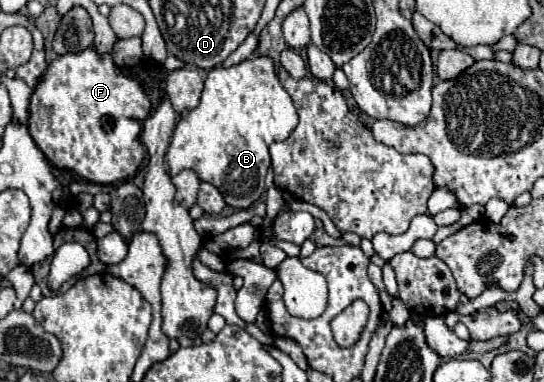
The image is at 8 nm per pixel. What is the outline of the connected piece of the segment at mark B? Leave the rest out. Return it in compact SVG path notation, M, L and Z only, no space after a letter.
M269 57L247 59L229 69L215 67L205 79L201 103L175 127L167 151L169 173L191 169L201 181L213 183L227 205L247 209L265 191L265 175L271 165L269 145L287 139L295 127L295 105L279 83Z

